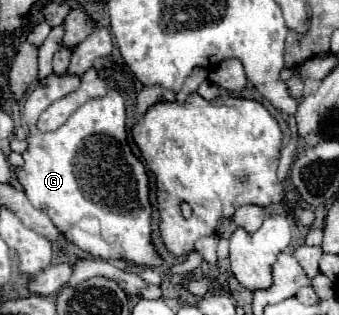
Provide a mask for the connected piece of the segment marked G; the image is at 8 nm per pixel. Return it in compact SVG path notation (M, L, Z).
M56 76L38 82L36 90L28 96L24 108L34 108L34 114L24 114L24 122L28 124L28 150L24 156L24 166L16 168L16 178L22 184L28 200L34 208L46 212L54 226L78 248L102 260L126 260L142 266L158 266L162 264L160 256L156 256L154 246L150 244L150 202L148 202L148 176L144 164L132 154L126 136L126 106L122 96L116 90L108 90L102 98L92 98L82 104L64 126L54 132L40 132L36 128L38 116L46 110L46 106L54 104L58 98L78 90L80 76Z

